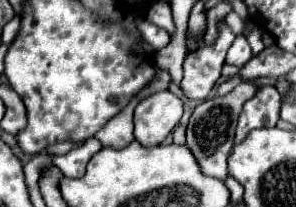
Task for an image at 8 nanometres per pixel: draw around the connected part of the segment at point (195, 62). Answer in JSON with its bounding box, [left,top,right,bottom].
[181,20,235,102]

